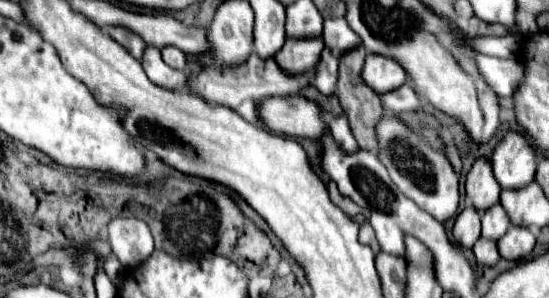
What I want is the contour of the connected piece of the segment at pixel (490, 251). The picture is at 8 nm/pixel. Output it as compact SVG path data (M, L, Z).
M477 239L477 243L473 245L473 253L477 257L477 263L483 265L495 265L499 261L499 251L497 251L497 243L493 239Z

